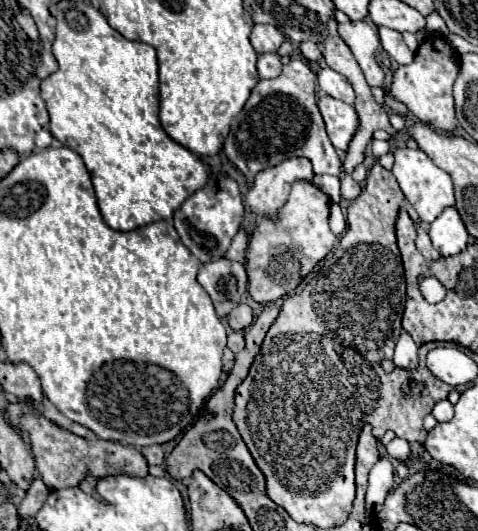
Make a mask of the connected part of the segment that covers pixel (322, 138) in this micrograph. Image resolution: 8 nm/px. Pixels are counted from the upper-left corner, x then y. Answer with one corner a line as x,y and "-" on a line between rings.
292,59
286,63
276,79
258,81
244,109
232,121
224,153
246,175
248,183
252,183
258,171
278,165
292,155
308,157
316,175
340,175
342,161
328,139
316,105
316,75
304,59

